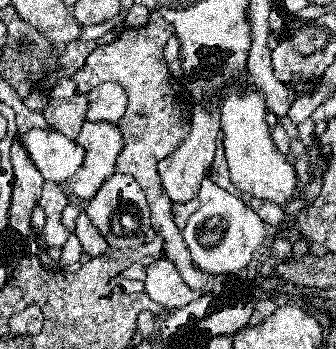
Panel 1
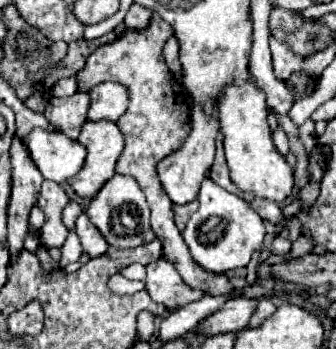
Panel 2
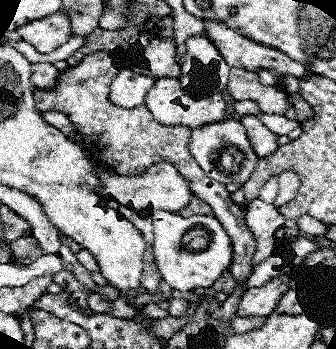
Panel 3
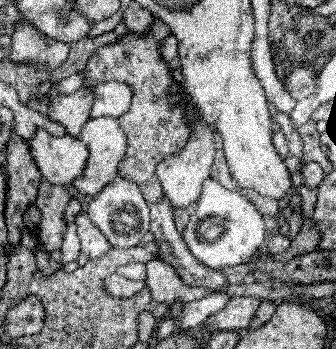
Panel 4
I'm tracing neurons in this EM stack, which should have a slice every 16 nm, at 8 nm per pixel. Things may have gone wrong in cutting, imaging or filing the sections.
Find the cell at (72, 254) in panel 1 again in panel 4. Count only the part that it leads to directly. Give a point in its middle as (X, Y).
(70, 247)

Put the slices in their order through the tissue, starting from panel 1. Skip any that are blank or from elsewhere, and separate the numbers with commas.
1, 2, 3, 4

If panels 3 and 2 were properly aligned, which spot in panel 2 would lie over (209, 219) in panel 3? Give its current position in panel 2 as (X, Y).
(187, 231)

